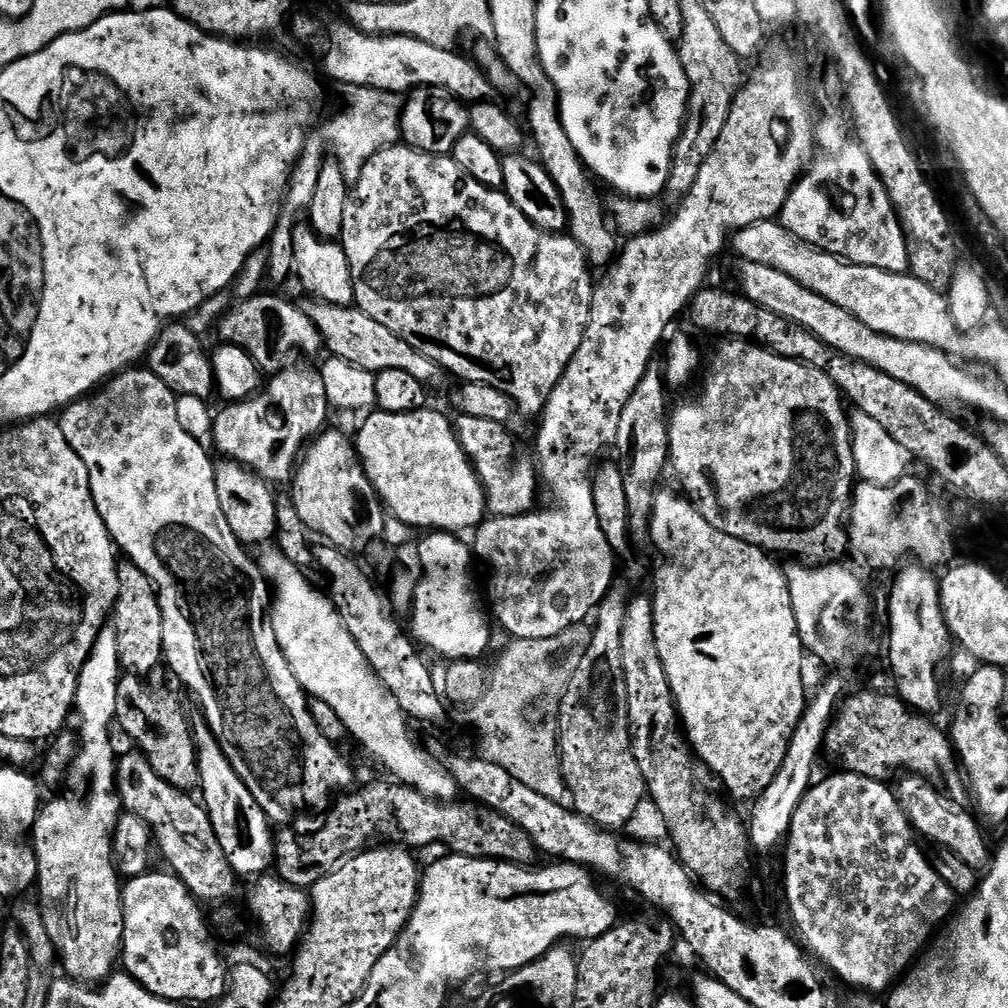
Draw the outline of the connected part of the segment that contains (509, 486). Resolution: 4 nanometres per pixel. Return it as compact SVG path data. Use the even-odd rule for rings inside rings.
M463 414L457 417L454 420L456 437L484 488L488 512L492 516L521 516L533 511L537 507L536 484L538 488L538 464L533 453L523 452L516 445L515 438L508 433L508 424L499 424L492 418L474 418Z

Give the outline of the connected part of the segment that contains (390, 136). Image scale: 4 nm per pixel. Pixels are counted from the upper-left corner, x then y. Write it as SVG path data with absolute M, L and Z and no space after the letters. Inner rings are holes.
M353 84L343 85L339 91L344 109L333 118L332 124L324 124L321 128L320 125L313 127L306 145L306 152L309 157L312 155L316 162L323 161L331 153L342 166L342 174L351 186L356 184L362 174L362 166L366 166L366 162L374 158L374 154L378 154L383 148L401 143L402 100L394 92L383 92L377 88ZM328 148L332 152L328 152Z

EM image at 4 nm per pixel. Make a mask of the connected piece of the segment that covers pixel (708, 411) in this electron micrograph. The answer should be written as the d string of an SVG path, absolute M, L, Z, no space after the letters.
M724 338L719 341L720 349L712 356L712 365L708 368L708 373L704 376L704 385L700 388L700 397L696 401L684 400L680 405L671 409L668 418L668 455L670 457L671 471L676 471L676 476L680 479L679 487L694 501L696 509L702 514L702 518L706 518L706 522L710 522L716 528L721 528L726 534L730 534L739 540L750 542L754 546L764 549L769 554L777 554L776 552L785 552L786 555L792 556L788 558L799 558L804 562L836 562L841 559L840 556L844 551L849 551L848 529L846 527L846 517L849 507L852 503L854 489L858 483L856 475L856 466L854 464L854 446L852 445L852 421L850 419L849 409L844 409L846 405L845 397L840 391L840 387L830 379L825 372L815 368L810 364L804 364L801 360L791 360L786 356L780 356L777 352L771 352L769 348L765 348L763 344L753 344L751 340L737 340L735 338Z

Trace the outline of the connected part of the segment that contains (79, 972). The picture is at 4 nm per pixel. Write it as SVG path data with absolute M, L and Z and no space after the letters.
M106 626L98 634L78 678L74 712L80 715L80 732L76 757L66 773L69 792L65 796L54 797L49 804L47 801L40 808L30 831L30 845L37 856L35 887L38 890L40 888L38 903L40 913L44 915L46 934L50 934L50 942L56 948L59 963L64 963L68 971L65 973L71 979L89 986L99 985L117 971L124 947L124 890L120 870L116 867L116 857L112 855L112 835L116 833L116 823L122 811L120 792L116 788L118 751L112 745L121 675L116 629Z

